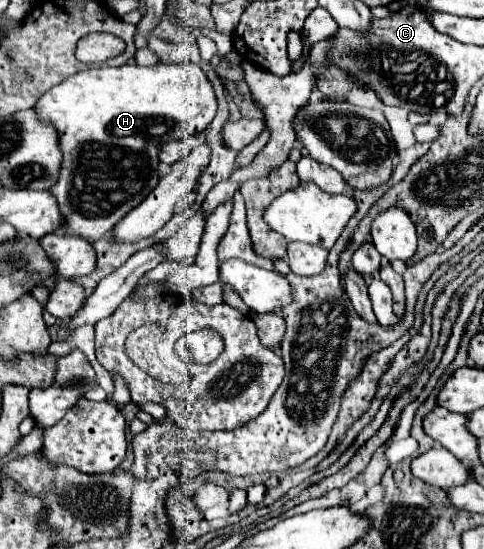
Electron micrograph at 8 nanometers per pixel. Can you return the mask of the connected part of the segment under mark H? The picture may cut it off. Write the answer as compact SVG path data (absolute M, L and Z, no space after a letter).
M123 64L119 68L89 68L69 76L39 96L33 110L39 122L49 120L53 124L63 152L59 180L49 190L57 198L63 216L61 232L81 236L93 244L151 194L159 182L157 154L161 144L203 132L217 112L217 100L207 76L195 64L155 64L147 68Z

